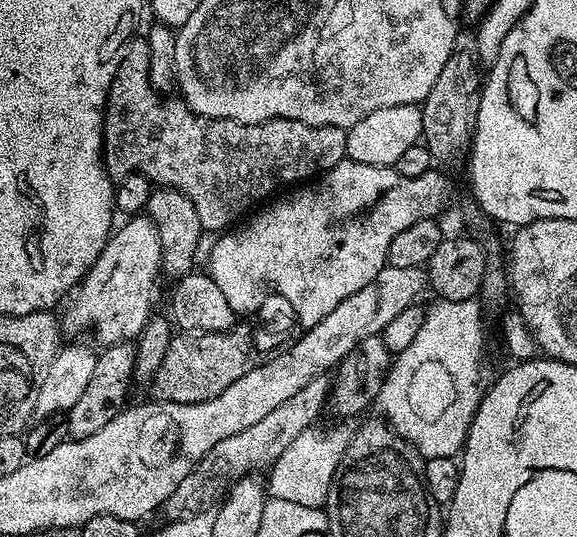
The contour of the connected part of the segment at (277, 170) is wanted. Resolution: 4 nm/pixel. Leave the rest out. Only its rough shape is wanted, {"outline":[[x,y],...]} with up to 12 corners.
{"outline":[[126,43],[102,116],[114,178],[221,233],[347,159],[345,128],[197,116]]}

